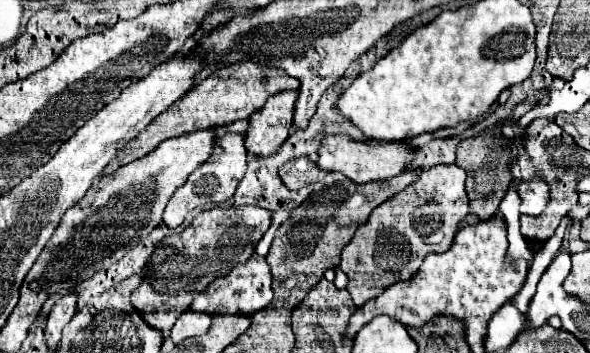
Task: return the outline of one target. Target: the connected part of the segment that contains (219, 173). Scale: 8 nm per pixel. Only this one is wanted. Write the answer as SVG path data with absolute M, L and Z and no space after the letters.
M223 133L223 137L219 137L219 145L215 147L215 157L211 157L207 165L201 165L199 169L195 169L195 173L191 173L187 183L173 193L163 215L163 225L169 229L175 229L183 223L185 215L195 207L209 205L209 203L217 205L231 199L245 171L247 171L247 149L243 145L243 137L237 133Z

